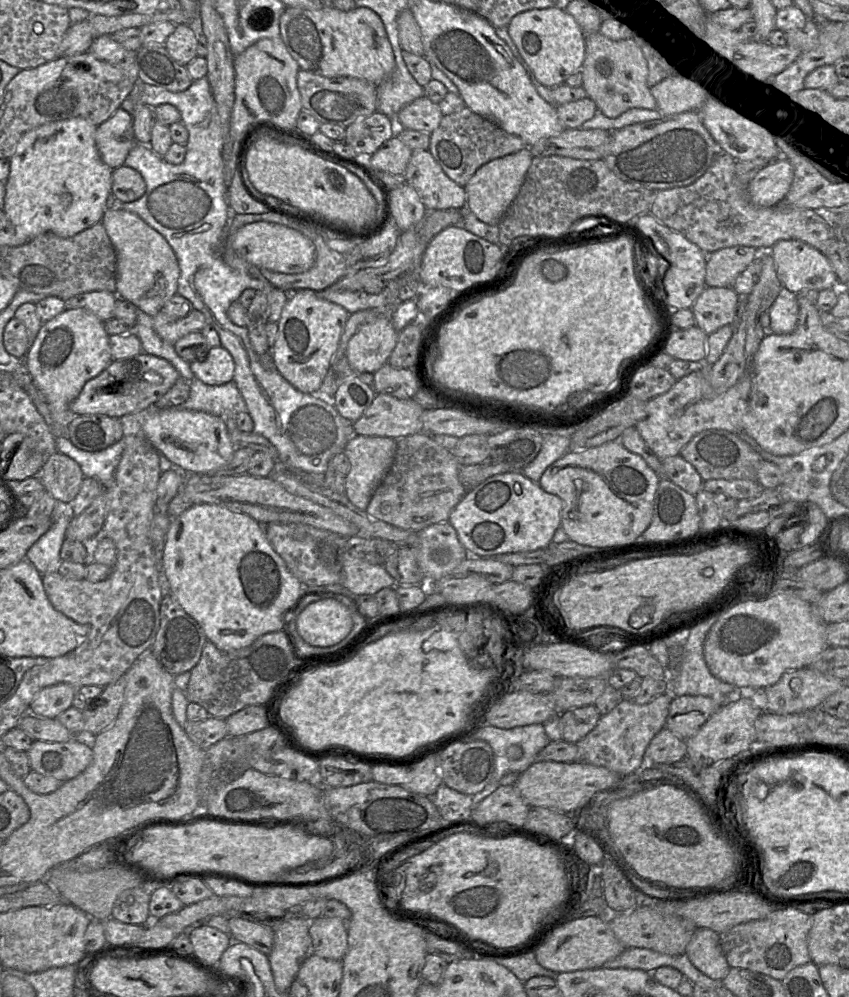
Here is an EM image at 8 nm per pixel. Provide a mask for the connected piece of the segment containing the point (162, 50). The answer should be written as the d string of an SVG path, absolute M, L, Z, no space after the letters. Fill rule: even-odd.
M165 44L142 46L137 51L137 65L138 81L171 92L182 92L193 82L187 67L172 58Z

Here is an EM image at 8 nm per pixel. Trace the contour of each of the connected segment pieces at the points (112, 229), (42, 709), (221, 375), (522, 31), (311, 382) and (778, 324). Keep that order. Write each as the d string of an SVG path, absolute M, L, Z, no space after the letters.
M120 207L106 209L102 224L116 252L116 294L152 318L177 293L180 268L165 238L138 215Z
M59 683L43 688L33 699L30 712L45 718L55 719L72 706L76 688Z
M222 346L207 347L205 358L190 363L194 377L208 385L222 385L233 380L234 360Z
M550 7L521 12L510 21L508 32L536 79L548 88L565 84L566 79L583 65L585 34L565 9Z
M298 290L292 293L282 309L276 340L271 347L273 365L280 375L300 392L317 392L330 366L330 359L337 350L348 316L342 306L320 298L315 291Z
M782 287L776 300L767 311L770 317L770 332L777 335L792 333L798 322L799 311L797 294Z

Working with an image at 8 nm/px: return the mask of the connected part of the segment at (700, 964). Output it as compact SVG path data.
M696 929L685 954L697 969L712 979L723 980L730 969L722 950L720 934L711 929Z

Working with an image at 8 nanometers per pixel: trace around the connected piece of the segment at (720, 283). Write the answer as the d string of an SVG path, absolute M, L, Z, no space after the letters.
M748 246L722 248L707 257L705 284L707 287L732 287L737 276L759 255Z

